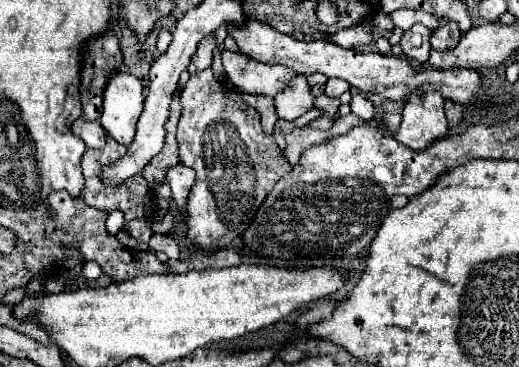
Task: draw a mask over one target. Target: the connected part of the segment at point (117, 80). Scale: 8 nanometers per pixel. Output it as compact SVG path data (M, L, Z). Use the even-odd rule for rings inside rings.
M115 71L103 89L101 125L119 143L129 145L135 137L135 125L143 113L143 85L127 73Z

